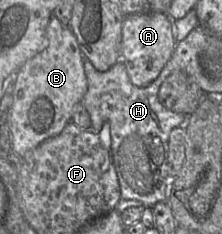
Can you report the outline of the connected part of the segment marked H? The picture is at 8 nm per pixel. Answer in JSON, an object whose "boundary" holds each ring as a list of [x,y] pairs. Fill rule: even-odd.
{"boundary":[[[83,55],[83,64],[88,81],[88,89],[81,102],[86,108],[91,119],[91,129],[100,133],[103,124],[108,122],[111,136],[111,156],[115,167],[122,199],[140,201],[144,207],[152,208],[156,203],[167,201],[170,195],[168,175],[168,140],[172,129],[184,126],[189,116],[176,113],[165,108],[158,99],[158,91],[165,80],[159,78],[147,87],[137,87],[132,84],[126,67],[118,61],[106,72],[99,72],[92,63]]]}

